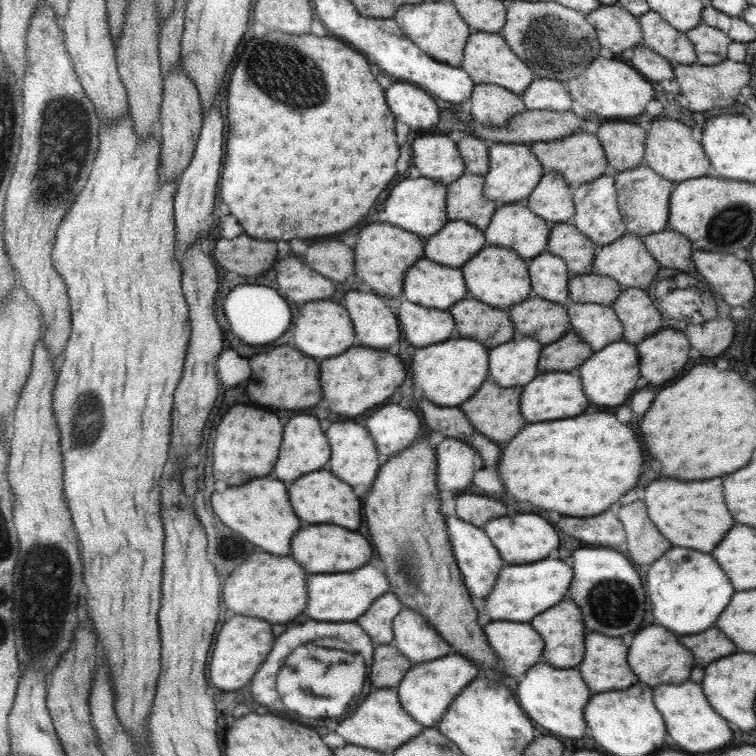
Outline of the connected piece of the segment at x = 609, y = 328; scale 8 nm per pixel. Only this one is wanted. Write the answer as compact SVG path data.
M569 302L566 308L570 329L575 330L593 352L623 338L623 324L612 307Z

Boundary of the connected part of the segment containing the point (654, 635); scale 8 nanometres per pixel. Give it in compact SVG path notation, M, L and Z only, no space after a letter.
M657 624L645 626L633 636L631 646L627 648L627 662L633 674L639 678L639 682L647 686L657 686L663 682L681 684L689 678L689 672L693 668L691 652L681 644L677 644L677 636L673 632L667 632L663 626L657 626Z

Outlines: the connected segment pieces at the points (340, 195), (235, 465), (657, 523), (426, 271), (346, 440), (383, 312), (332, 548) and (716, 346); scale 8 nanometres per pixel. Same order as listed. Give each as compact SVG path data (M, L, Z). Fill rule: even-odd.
M269 31L259 38L251 38L239 54L227 86L227 124L229 125L227 140L225 140L225 162L219 178L219 196L227 204L229 214L235 216L235 220L241 224L243 232L257 240L313 238L313 236L343 232L367 216L373 200L397 174L395 160L399 156L399 148L395 144L393 122L395 122L393 114L389 112L383 98L383 88L375 82L373 74L369 72L367 60L353 48L345 46L343 42L333 38L319 38L313 34L293 36L279 31Z
M243 404L233 406L215 426L213 438L213 478L227 486L239 486L253 478L269 475L277 460L281 442L281 424L275 414L255 410Z
M665 478L651 482L645 488L645 506L649 520L665 540L669 540L673 546L693 548L703 554L709 554L733 526L733 518L727 512L721 496L721 478L693 482Z
M425 257L419 258L412 264L403 279L402 293L405 300L425 308L436 308L437 310L448 310L448 308L459 302L468 295L464 278L460 268L451 268L427 260Z
M333 422L327 430L324 431L327 440L329 440L331 458L327 462L327 470L331 474L335 474L339 480L347 482L349 486L357 486L357 484L363 484L363 486L371 487L371 482L375 480L375 474L379 470L379 462L377 462L377 449L375 443L371 438L369 432L365 426L357 426L355 422Z
M359 289L348 290L343 296L344 307L354 328L355 343L375 350L394 350L399 340L399 324L396 315L390 312L381 297Z
M317 524L299 530L291 538L291 556L301 564L301 568L309 574L323 574L323 572L349 572L361 568L371 558L373 550L369 542L355 532L333 524Z
M715 300L715 304L719 304L719 312L715 312L715 320L709 320L707 324L679 324L661 310L661 318L664 322L662 328L679 329L685 336L689 336L690 348L707 350L707 352L699 352L701 356L717 356L733 340L733 322L729 318L729 306L723 304L723 300ZM691 334L693 334L693 342L691 342Z

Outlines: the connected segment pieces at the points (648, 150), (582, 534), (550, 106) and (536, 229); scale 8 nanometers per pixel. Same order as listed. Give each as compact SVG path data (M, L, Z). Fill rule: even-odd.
M655 118L653 122L650 122L644 141L643 164L659 176L678 183L682 180L710 174L709 159L705 156L700 142L695 142L691 138L691 132L685 124L681 124L677 120L659 120L659 118Z
M609 510L589 518L561 516L555 526L567 532L569 536L595 546L615 546L619 542L626 542L625 531L621 528L619 520L615 518L615 514Z
M533 79L520 97L527 110L561 112L571 109L572 98L567 92L565 82L560 80Z
M517 202L498 205L483 234L487 245L509 248L528 261L545 252L549 231L550 224Z

